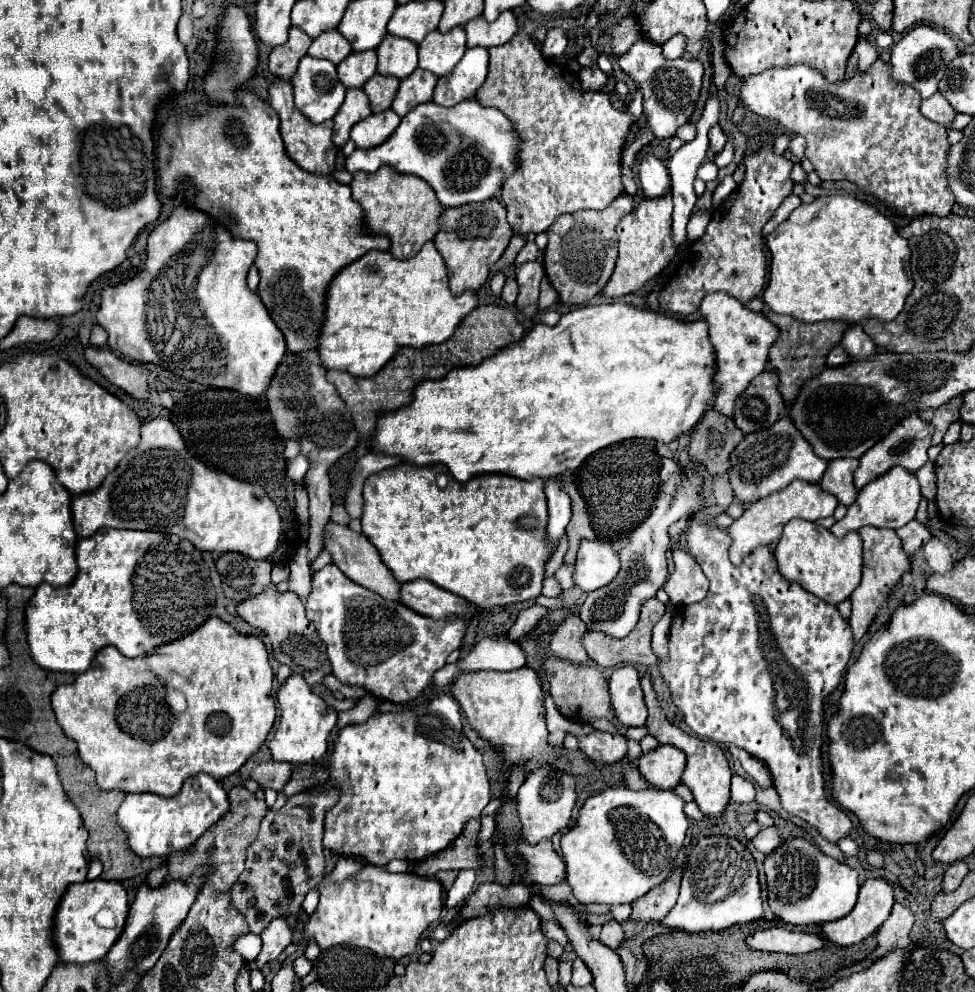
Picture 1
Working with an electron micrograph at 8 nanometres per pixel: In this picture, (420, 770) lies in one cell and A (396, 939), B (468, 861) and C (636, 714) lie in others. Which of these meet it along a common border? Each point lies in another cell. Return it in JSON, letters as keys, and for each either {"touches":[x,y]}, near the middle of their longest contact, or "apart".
{"A":{"touches":[376,865]},"B":{"touches":[458,837]},"C":"apart"}

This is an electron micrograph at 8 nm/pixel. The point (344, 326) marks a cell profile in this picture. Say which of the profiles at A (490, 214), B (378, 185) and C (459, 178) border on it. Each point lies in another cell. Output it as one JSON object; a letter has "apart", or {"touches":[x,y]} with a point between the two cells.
{"A":{"touches":[447,274]},"B":{"touches":[408,257]},"C":"apart"}

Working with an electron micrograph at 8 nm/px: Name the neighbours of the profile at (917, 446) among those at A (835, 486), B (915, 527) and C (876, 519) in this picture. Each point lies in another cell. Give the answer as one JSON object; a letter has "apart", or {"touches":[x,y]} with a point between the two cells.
{"A":{"touches":[852,476]},"B":"apart","C":{"touches":[886,471]}}

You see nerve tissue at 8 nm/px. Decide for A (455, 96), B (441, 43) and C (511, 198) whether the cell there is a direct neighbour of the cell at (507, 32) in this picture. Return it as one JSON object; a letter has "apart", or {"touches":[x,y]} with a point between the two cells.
{"A":{"touches":[477,46]},"B":{"touches":[465,37]},"C":{"touches":[505,42]}}

